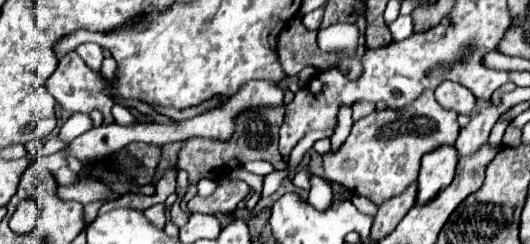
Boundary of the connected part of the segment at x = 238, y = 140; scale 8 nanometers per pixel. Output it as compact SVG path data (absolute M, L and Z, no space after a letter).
M258 107L248 109L236 119L236 133L230 141L218 141L218 139L204 139L204 137L192 137L178 153L178 169L188 171L190 185L196 185L200 179L210 177L212 181L224 179L232 169L236 169L242 163L264 159L270 161L276 169L282 169L286 163L282 155L278 153L278 129L284 119L284 107Z

